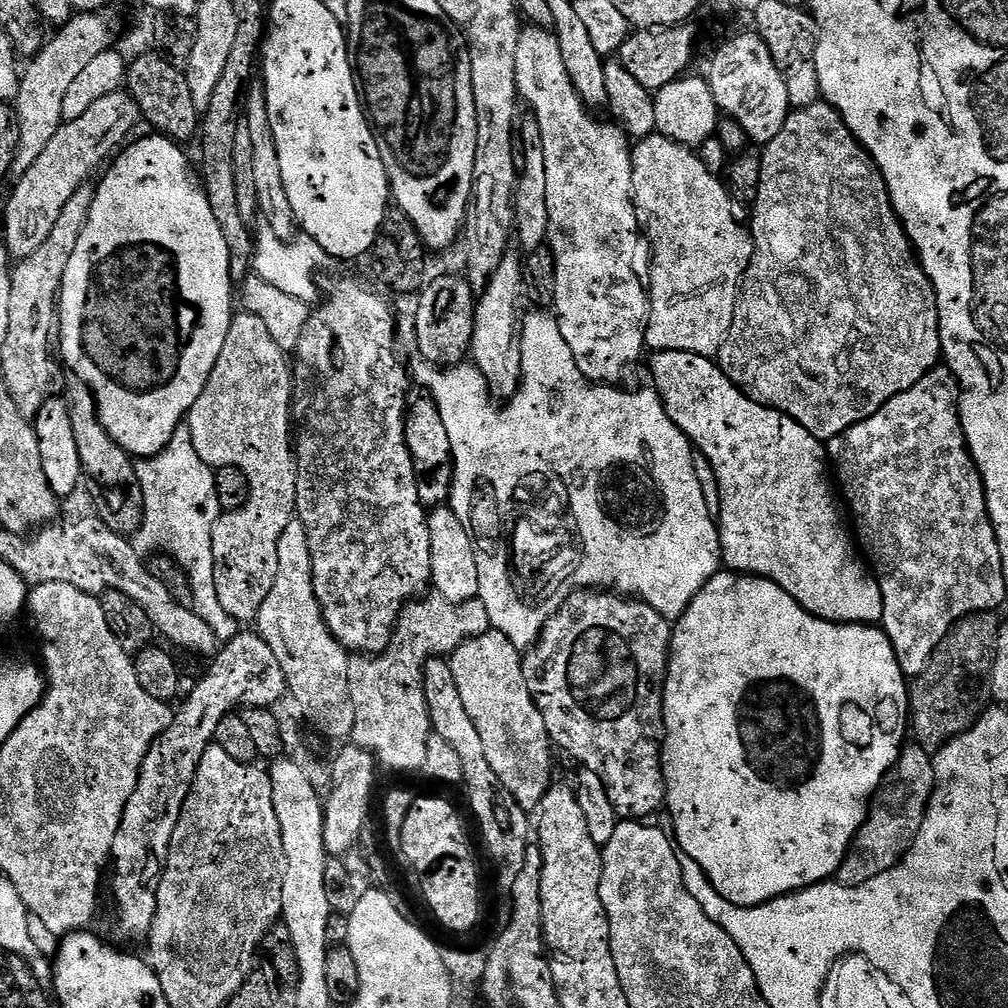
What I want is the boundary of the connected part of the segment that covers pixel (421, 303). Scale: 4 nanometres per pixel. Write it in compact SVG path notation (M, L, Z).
M452 274L429 279L417 299L412 321L414 345L419 350L419 357L439 368L463 363L471 353L477 304L476 293L467 279Z

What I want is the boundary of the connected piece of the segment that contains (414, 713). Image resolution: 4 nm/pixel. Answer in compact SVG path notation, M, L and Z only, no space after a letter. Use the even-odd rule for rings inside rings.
M428 594L405 604L386 650L356 654L348 661L350 698L354 698L351 743L372 753L383 767L385 764L404 772L423 769L426 742L434 734L424 689L426 662L451 657L469 638L478 638L491 628L490 614L486 614L486 606L478 598L455 604Z

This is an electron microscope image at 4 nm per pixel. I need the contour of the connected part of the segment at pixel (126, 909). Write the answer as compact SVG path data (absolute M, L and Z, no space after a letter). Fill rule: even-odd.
M240 631L233 640L227 641L216 655L211 657L209 664L212 665L205 670L204 677L193 686L192 693L188 697L187 695L183 697L184 705L180 709L178 707L175 709L168 729L150 746L140 767L138 786L134 794L130 794L130 802L126 802L126 810L118 826L118 834L114 834L111 859L114 864L116 860L116 873L112 876L112 896L116 899L116 928L124 940L147 941L154 926L154 918L158 910L158 886L162 882L164 861L170 854L174 826L178 826L178 818L192 789L196 767L202 762L202 754L206 754L209 744L215 741L218 722L222 722L222 718L233 715L234 710L241 706L272 708L286 696L282 666L278 666L278 658L274 658L274 650L270 650L270 646L266 646L266 642L255 631Z

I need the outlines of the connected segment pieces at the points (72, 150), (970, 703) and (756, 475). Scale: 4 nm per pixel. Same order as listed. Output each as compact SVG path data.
M121 90L106 94L106 98L98 98L98 102L89 106L79 118L61 124L54 138L50 138L46 150L38 154L34 166L30 166L26 174L18 177L15 181L16 189L8 196L8 205L4 208L2 243L8 247L12 257L17 261L25 260L34 254L34 250L38 250L38 246L42 246L42 242L46 242L50 230L54 230L54 225L58 223L62 206L74 198L83 184L89 183L88 175L133 135L131 132L141 120L140 107L130 93Z
M975 612L958 621L934 650L927 670L915 677L910 688L910 732L922 750L930 754L936 753L943 744L949 744L955 736L961 736L976 725L977 718L986 711L990 700L990 681L996 661L998 634L1002 627L998 617L996 612Z
M678 350L652 352L650 358L652 358L653 380L651 380L651 383L660 395L666 414L670 414L674 426L678 426L678 430L682 430L682 434L686 434L686 438L692 443L693 449L701 457L704 455L708 459L708 464L712 467L713 474L716 475L716 488L720 491L718 523L720 525L720 554L723 567L729 572L746 576L760 576L763 580L769 580L778 586L782 586L782 590L786 590L786 594L790 594L790 598L794 598L794 602L798 602L809 614L816 616L819 620L829 620L831 624L879 625L882 618L882 590L854 543L854 536L846 523L846 516L842 511L837 489L833 487L830 480L830 485L828 485L828 480L824 477L827 472L829 475L830 461L827 451L822 447L821 440L814 438L814 434L810 434L810 430L806 430L798 422L794 422L794 418L784 415L777 408L767 408L765 404L757 404L744 389L739 388L729 376L725 376L724 371L715 359L698 354L686 354Z

